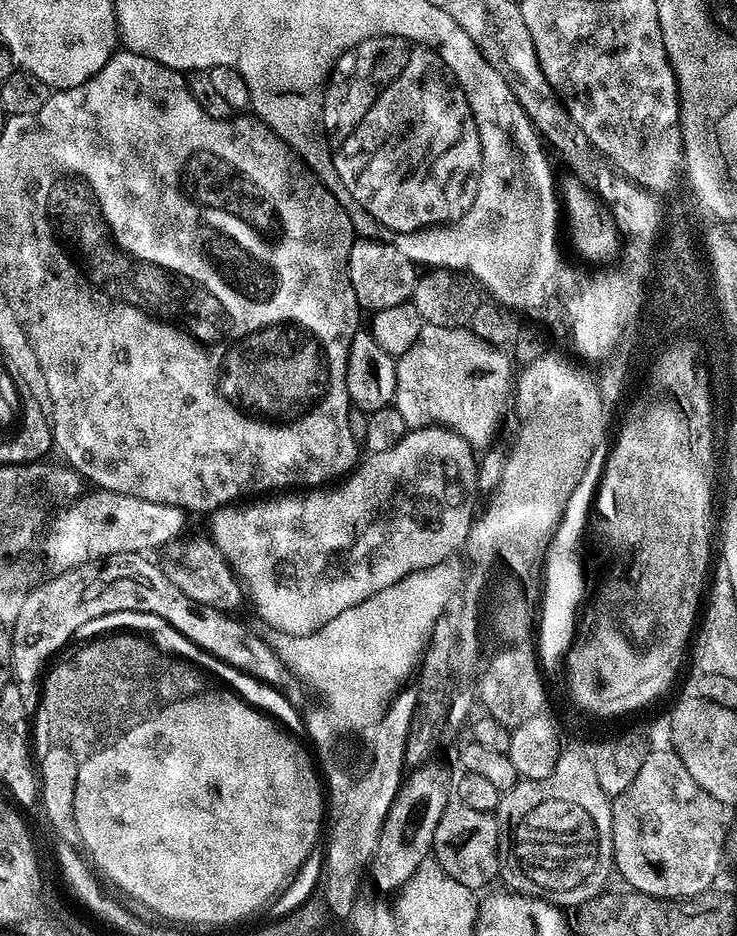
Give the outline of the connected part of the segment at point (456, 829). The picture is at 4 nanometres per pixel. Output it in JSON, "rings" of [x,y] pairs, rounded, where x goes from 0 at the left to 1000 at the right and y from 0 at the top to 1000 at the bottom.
{"rings":[[[609,857],[594,878],[594,887],[589,887],[586,910],[592,922],[616,938],[616,942],[653,951],[668,939],[672,941],[678,931],[678,877],[669,869],[638,865],[621,857]]]}

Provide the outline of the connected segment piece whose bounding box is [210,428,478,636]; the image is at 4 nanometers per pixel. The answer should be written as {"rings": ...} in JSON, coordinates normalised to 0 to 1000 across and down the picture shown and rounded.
{"rings":[[[562,457],[550,464],[545,472],[540,472],[540,476],[535,476],[535,481],[518,481],[518,485],[495,486],[495,491],[493,488],[484,495],[480,503],[471,512],[446,520],[444,524],[412,524],[408,525],[412,526],[408,530],[374,528],[368,532],[347,532],[341,536],[320,536],[313,541],[293,544],[285,551],[285,556],[288,556],[285,576],[288,582],[304,594],[311,606],[315,607],[322,620],[328,625],[330,631],[334,634],[335,640],[336,637],[342,640],[349,656],[358,661],[357,666],[362,670],[370,671],[383,677],[399,677],[400,679],[426,677],[426,673],[442,669],[442,665],[448,665],[448,660],[459,660],[459,656],[464,656],[467,652],[475,652],[478,647],[486,647],[486,643],[491,643],[497,639],[535,626],[535,622],[551,618],[551,613],[578,609],[583,605],[600,600],[608,594],[620,593],[634,582],[635,567],[640,565],[643,554],[640,537],[646,534],[646,528],[649,529],[649,491],[646,487],[643,489],[640,486],[643,486],[640,475],[608,458]]]}

